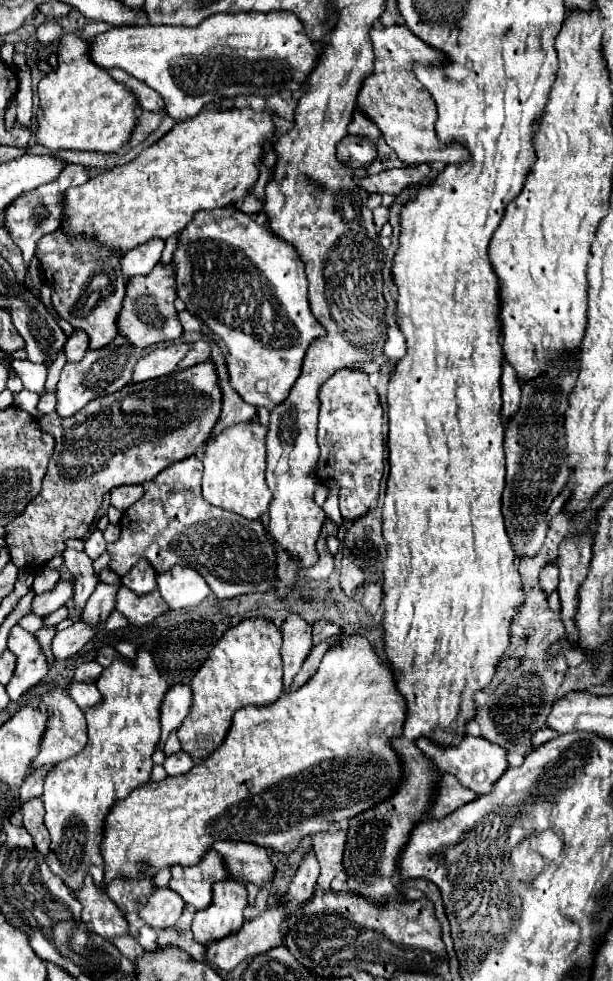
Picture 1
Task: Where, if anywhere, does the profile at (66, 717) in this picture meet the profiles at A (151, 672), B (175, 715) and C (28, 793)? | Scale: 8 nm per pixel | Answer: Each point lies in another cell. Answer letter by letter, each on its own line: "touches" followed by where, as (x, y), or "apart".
A: touches (83, 747)
B: apart
C: touches (36, 769)

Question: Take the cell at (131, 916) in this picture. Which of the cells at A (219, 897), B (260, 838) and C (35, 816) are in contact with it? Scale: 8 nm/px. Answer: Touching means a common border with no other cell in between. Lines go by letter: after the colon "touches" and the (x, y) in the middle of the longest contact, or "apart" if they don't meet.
A: apart
B: touches (128, 879)
C: apart

